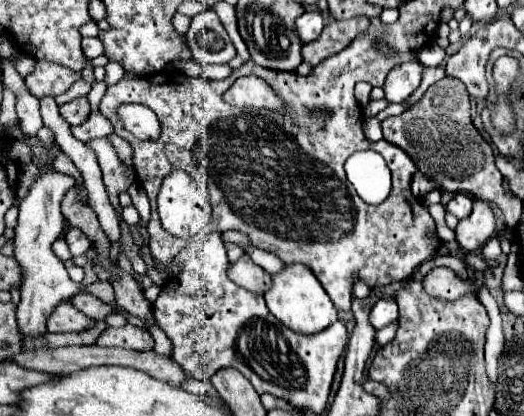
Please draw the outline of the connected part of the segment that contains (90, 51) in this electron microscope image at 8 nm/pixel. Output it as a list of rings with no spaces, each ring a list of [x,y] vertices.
[[[82,38],[82,50],[88,60],[104,54],[104,46],[102,46],[100,38]]]

